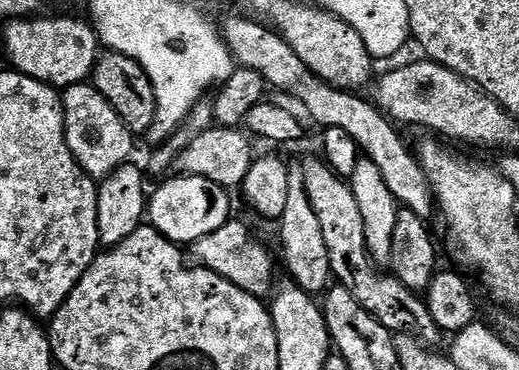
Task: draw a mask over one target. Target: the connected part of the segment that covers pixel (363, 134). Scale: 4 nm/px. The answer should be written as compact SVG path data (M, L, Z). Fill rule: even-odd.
M230 16L220 24L222 39L225 40L235 65L256 70L256 74L260 74L260 78L264 78L271 89L291 92L300 98L308 106L319 129L344 130L344 134L351 136L358 144L359 153L376 164L395 200L418 217L431 219L436 205L430 184L417 157L411 149L408 150L389 117L383 115L369 99L360 100L356 97L359 95L343 88L334 88L312 74L312 70L308 70L308 66L304 66L304 62L296 58L296 52L284 42L278 32L257 19L249 19L241 20L238 16Z

